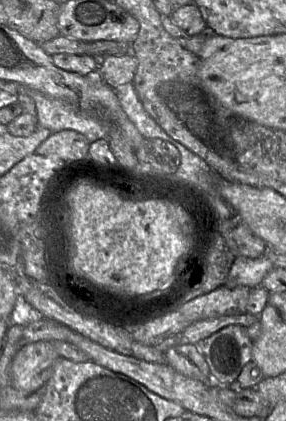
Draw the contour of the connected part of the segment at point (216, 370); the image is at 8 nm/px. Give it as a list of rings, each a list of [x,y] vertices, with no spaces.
[[[226,326],[195,344],[218,386],[234,386],[243,367],[252,360],[253,341],[247,327]]]

